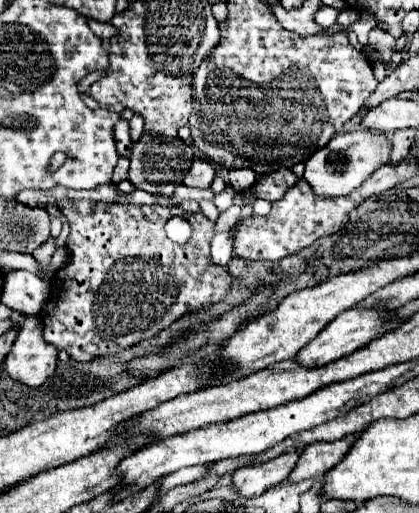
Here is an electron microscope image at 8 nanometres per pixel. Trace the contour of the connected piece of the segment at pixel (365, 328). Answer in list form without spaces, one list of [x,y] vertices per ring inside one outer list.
[[[348,309],[344,313],[340,313],[334,321],[330,321],[308,345],[304,345],[296,355],[294,355],[294,361],[302,367],[318,367],[318,365],[328,365],[332,363],[334,359],[340,359],[340,357],[346,357],[350,355],[352,351],[368,345],[368,341],[372,341],[372,337],[378,337],[382,331],[388,331],[388,329],[394,329],[396,325],[400,325],[400,321],[390,321],[388,327],[384,327],[382,321],[388,319],[388,313],[386,315],[380,315],[376,313],[374,309],[368,309],[368,311],[360,311],[360,309]]]

